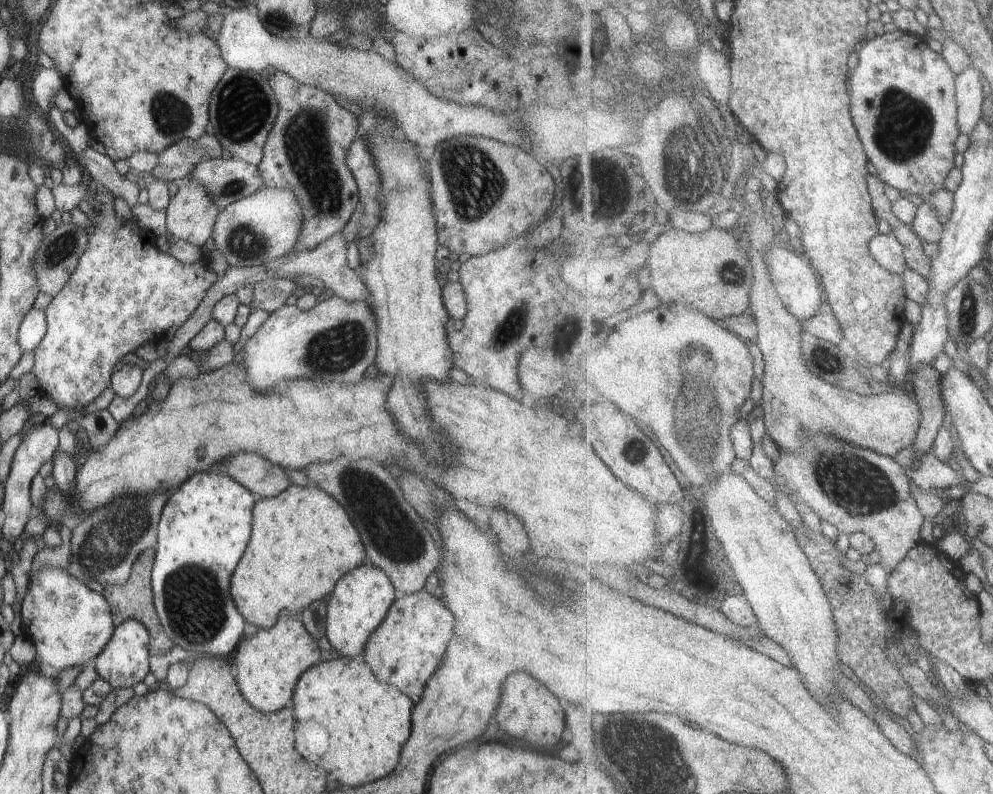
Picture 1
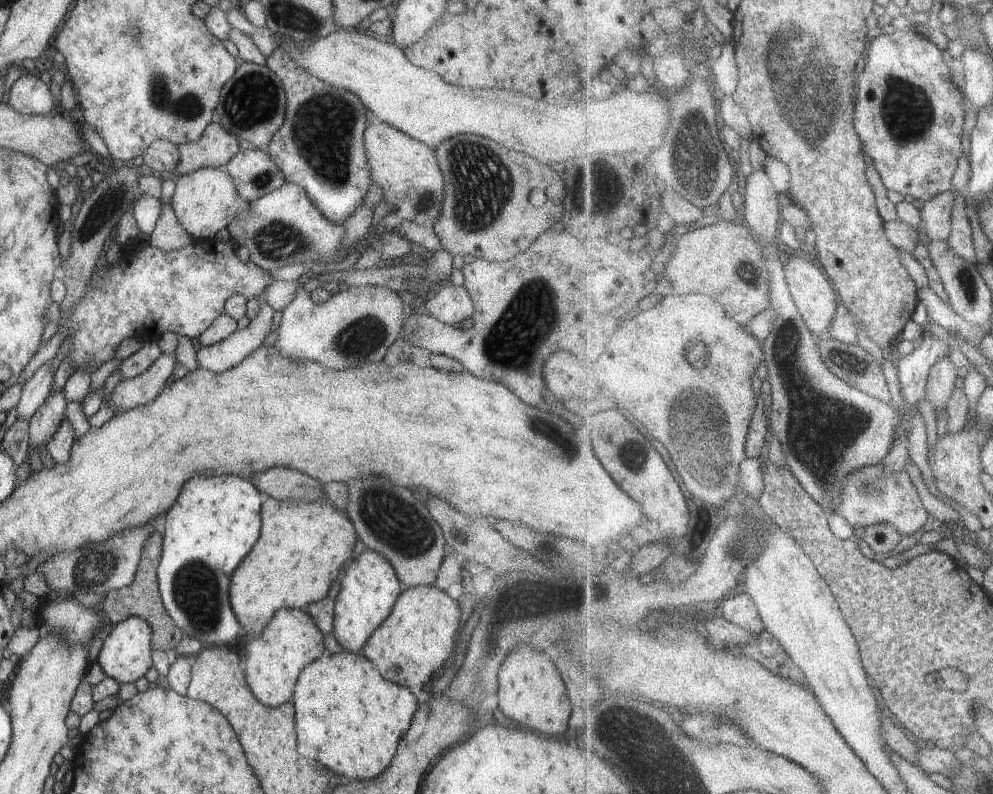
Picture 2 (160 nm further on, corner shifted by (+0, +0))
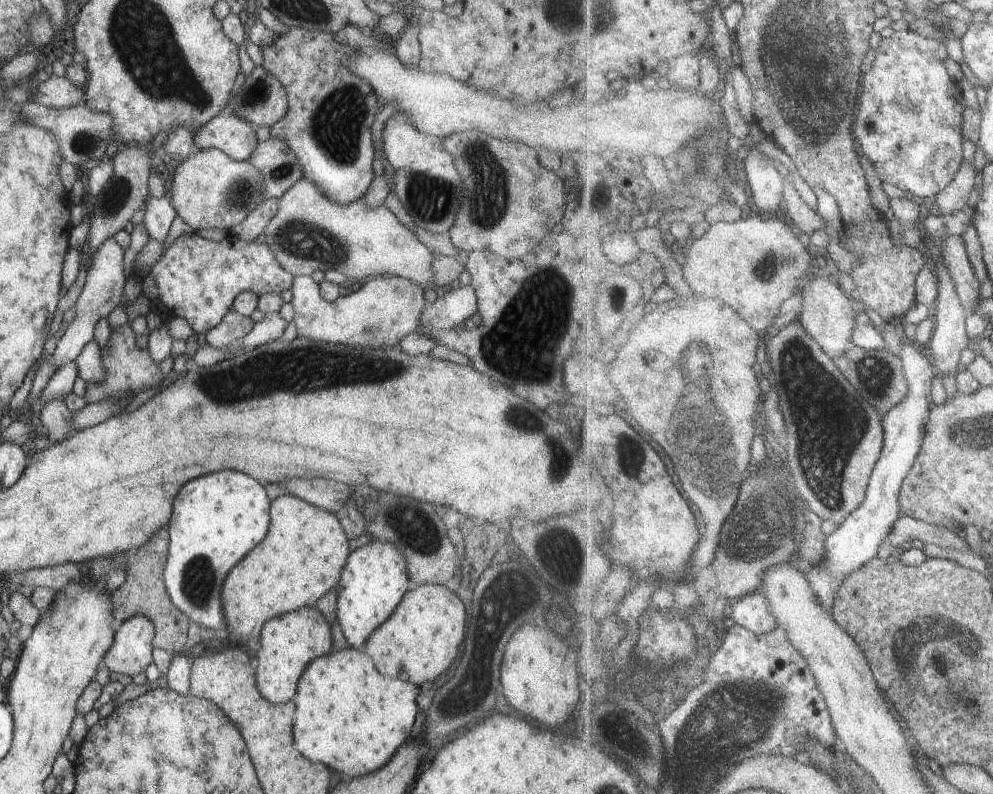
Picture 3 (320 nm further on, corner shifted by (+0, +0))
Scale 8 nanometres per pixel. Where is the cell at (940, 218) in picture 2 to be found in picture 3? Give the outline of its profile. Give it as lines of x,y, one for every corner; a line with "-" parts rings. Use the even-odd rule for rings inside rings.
964,159
964,164
961,165
953,182
935,198
934,204
939,206
939,212
945,215
959,212
959,210
963,211
967,207
971,192
977,187
975,182
977,179
977,171
973,162

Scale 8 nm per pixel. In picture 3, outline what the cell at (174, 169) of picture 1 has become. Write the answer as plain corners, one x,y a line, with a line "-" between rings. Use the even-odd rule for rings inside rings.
215,115
195,132
195,149
215,147
234,161
247,161
257,144
255,129
237,115

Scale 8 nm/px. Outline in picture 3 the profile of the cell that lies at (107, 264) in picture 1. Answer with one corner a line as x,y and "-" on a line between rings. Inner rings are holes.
192,232
182,235
171,242
149,270
149,275
155,278
159,302
167,308
168,320
179,316
189,324
192,332
200,337
210,328
213,328
223,315
230,309
233,299
241,291
253,291
257,296
267,293
277,293
287,290
292,285
294,276
283,270
265,243
256,243
254,240
245,242
227,236
219,242
203,239

